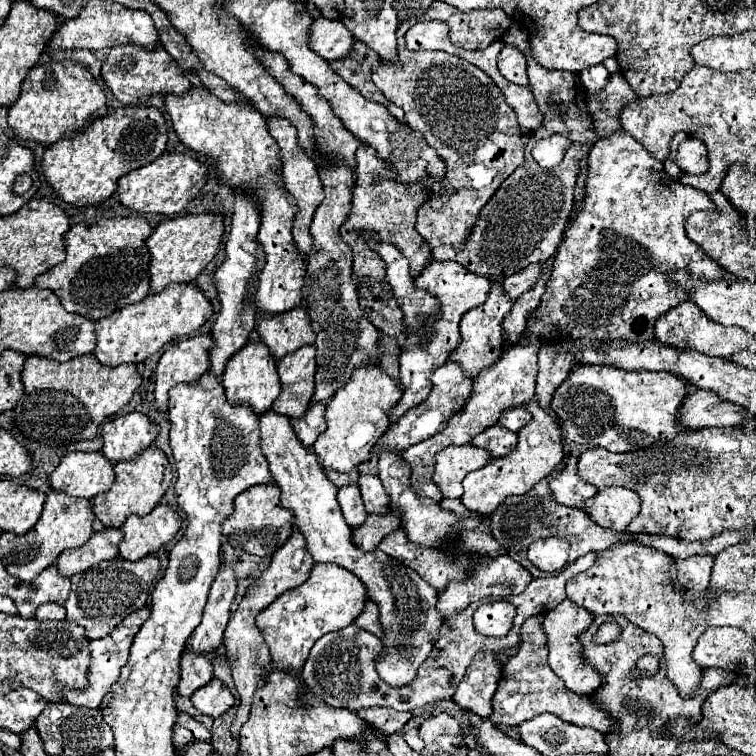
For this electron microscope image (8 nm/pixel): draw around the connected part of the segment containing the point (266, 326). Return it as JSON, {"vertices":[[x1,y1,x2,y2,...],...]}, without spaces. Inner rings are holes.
{"vertices":[[302,307,276,317,260,317,256,331,260,341,266,343,270,355,280,361,284,355,314,343,314,331]]}

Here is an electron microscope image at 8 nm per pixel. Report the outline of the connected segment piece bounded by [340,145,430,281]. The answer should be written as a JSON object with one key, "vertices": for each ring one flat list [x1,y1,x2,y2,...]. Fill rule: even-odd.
{"vertices":[[360,145,356,151,356,185,352,189,352,211,346,219,346,223,340,227,342,241,352,247,354,253,354,275,358,281,382,281,386,275,384,261,366,245,366,241,360,237,360,231,376,231,382,241,394,241,394,245,400,247,400,251,410,261,412,275,418,277,422,269,430,263,430,247,428,243,416,233,416,211,426,201,422,193,422,185,404,187,402,183,394,181,396,173,390,169,388,163,378,159,374,151,368,145]]}

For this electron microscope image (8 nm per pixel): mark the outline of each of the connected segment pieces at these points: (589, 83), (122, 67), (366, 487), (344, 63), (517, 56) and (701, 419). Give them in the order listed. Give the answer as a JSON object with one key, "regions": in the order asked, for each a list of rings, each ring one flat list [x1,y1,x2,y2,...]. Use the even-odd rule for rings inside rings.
{"regions":[[[594,65,588,67,580,73,580,81,584,85,584,89,588,91,590,99,602,99,602,91,606,87,606,83,610,81,610,73,604,69,604,65]],[[126,43,126,45,114,45,110,53,106,55,106,61,102,65,102,79,114,93,114,97,124,103,144,103,154,93,176,93,182,95,190,89,190,81,186,79,184,71,176,65,176,61,164,51,162,45,158,45,154,51,148,51,140,45]],[[360,475,358,487,362,491,362,501,368,513,386,513,390,497,376,475]],[[356,43,354,45,354,53,340,59,340,61,332,61,330,63,332,69,352,87,356,87,366,99,382,103,398,121,404,121,404,111,398,109,396,105,392,105,382,93,380,89,376,89,374,81,372,81,372,73,376,71,376,65,380,65,380,57,374,49,368,49,368,45,364,43]],[[506,45,500,51,500,55,498,55,498,69,500,69,502,77,506,77,510,83,528,85,526,67,528,67,528,59,526,59,526,55,520,49,516,49,512,45]],[[696,389,688,399,684,399,680,409,680,423,692,429,736,427,744,421,744,417,744,407,732,405,706,389]]]}

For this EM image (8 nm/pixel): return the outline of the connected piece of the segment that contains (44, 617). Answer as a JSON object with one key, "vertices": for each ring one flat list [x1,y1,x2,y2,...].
{"vertices":[[44,603,36,609,34,617,38,621,50,621,50,619,64,619,66,617,66,609,58,603]]}

